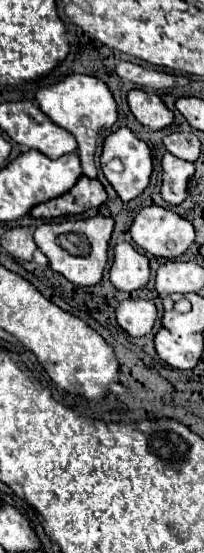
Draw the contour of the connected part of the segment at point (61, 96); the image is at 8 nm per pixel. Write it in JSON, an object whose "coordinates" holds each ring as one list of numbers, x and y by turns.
{"coordinates":[[72,73,72,75,64,77,60,83,40,89,36,93,36,101,48,119,52,119,56,125,64,127,66,131,70,131,76,137,78,155,82,161,82,173,90,179,96,179,97,168,94,165,94,149,96,149,96,141,99,137,96,133,100,134,102,129,111,128,118,119,117,104,108,85,96,77]]}

